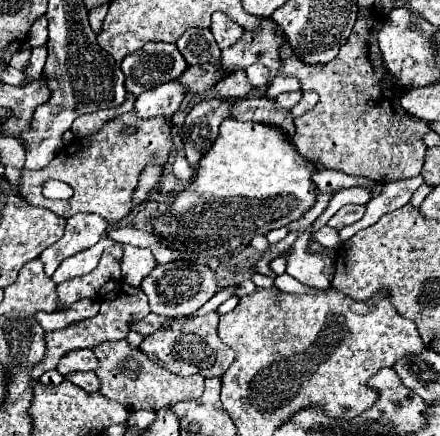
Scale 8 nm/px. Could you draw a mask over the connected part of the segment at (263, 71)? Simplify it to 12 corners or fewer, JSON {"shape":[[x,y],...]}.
{"shape":[[251,64],[245,72],[253,86],[265,86],[269,70],[263,64]]}

